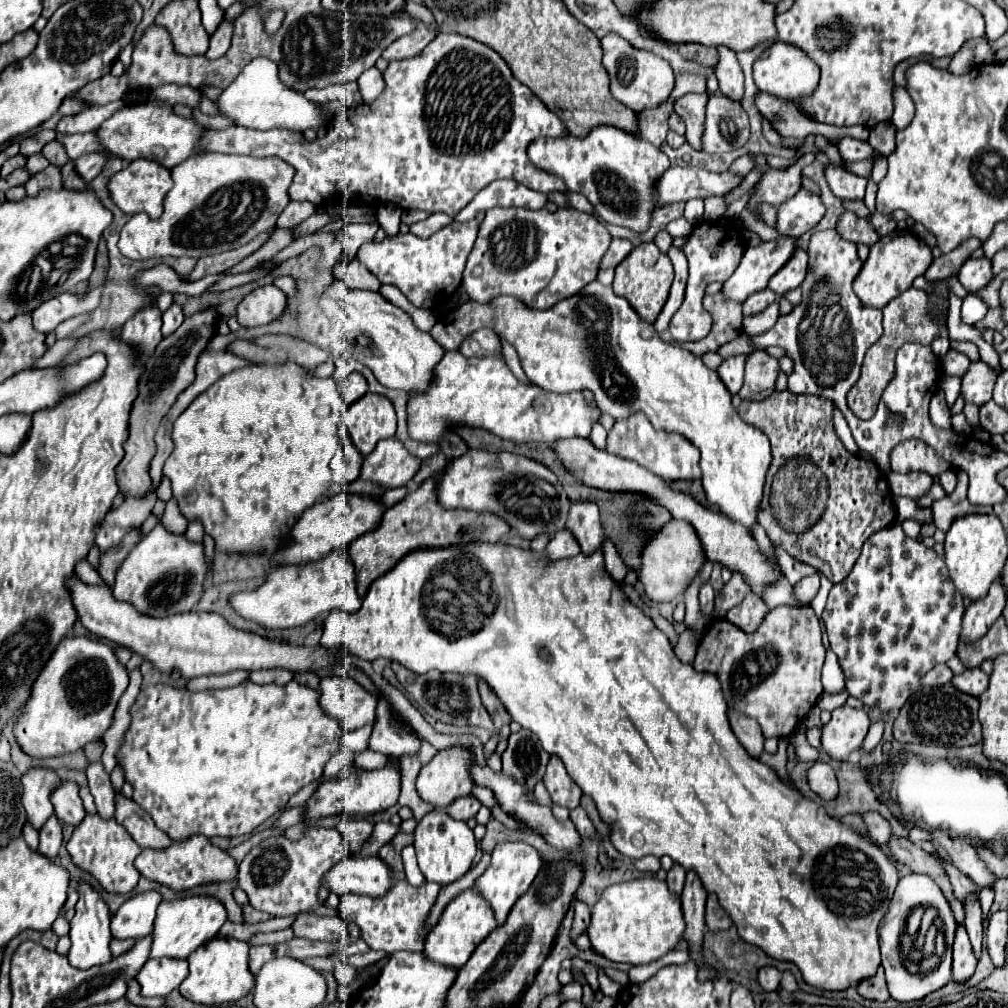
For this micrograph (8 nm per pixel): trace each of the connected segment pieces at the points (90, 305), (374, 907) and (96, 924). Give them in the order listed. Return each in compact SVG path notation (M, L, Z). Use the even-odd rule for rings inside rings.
M101 285L90 291L81 301L73 293L63 293L57 295L55 299L49 299L47 303L41 303L31 315L33 315L33 327L39 333L49 333L53 331L59 323L65 319L71 319L81 313L91 313L100 303L101 293L104 286Z
M385 845L379 851L379 857L395 869L395 877L397 877L395 887L379 899L361 897L361 895L343 895L341 903L339 903L339 915L341 915L341 919L357 923L361 929L361 937L375 951L385 951L385 953L419 951L421 953L423 951L423 939L427 935L427 931L423 929L423 923L425 923L427 913L429 913L431 905L435 903L441 887L437 883L425 883L421 887L411 887L409 883L405 883L401 855L395 853L391 849L391 845Z
M79 881L75 885L75 889L79 893L79 901L75 905L75 917L71 919L69 961L77 969L89 969L93 965L101 965L101 963L107 963L111 959L111 951L109 951L109 941L111 941L109 919L111 919L111 913L109 913L105 899L101 897L101 891L93 889L85 881Z

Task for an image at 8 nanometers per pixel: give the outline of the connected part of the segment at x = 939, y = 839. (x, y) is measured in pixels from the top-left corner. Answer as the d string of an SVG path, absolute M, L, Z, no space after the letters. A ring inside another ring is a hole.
M931 831L931 841L941 845L949 857L951 857L951 863L963 871L967 877L973 879L975 885L979 887L985 887L985 885L993 885L993 873L987 871L985 863L975 855L975 849L961 837L949 837L945 831Z

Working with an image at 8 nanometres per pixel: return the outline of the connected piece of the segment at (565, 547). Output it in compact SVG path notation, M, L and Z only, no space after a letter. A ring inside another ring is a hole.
M563 529L553 535L549 541L545 553L551 559L563 559L563 557L575 557L579 553L579 543L575 543L575 537L571 535L569 529Z

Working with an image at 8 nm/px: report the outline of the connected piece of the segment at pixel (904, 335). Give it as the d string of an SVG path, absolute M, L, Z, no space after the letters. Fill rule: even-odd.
M909 287L905 293L901 293L897 299L893 299L891 303L887 303L883 307L885 333L881 335L881 339L877 343L871 345L871 349L867 349L867 355L865 355L865 361L861 367L861 377L857 379L857 383L847 393L847 403L857 417L871 419L875 415L877 403L879 403L884 389L895 374L895 355L903 343L931 345L941 335L941 327L945 323L947 311L949 311L949 297L945 297L937 309L941 311L939 315L935 315L935 307L931 305L929 293L923 289L915 289L915 287Z

